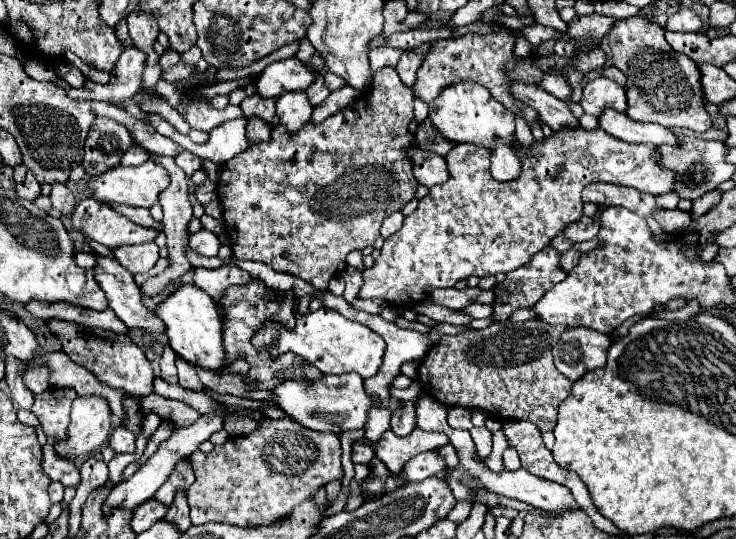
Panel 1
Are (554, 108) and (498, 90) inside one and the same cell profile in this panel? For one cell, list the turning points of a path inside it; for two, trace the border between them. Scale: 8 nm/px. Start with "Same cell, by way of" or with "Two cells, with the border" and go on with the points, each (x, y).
Two cells, with the border (538, 84), (524, 84), (522, 81), (510, 80), (508, 90), (515, 99), (522, 101), (525, 105), (531, 106), (531, 109), (537, 111), (544, 124)

